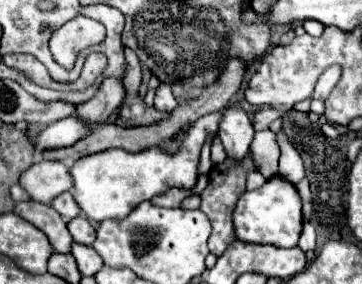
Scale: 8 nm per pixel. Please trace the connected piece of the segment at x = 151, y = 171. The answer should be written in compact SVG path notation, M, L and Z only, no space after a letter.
M222 112L202 116L188 130L188 144L182 146L180 152L174 156L158 148L148 148L138 154L130 154L122 148L112 148L76 160L76 164L70 168L70 174L74 178L72 196L76 204L80 206L80 210L88 220L96 220L96 222L108 218L122 220L130 214L130 210L134 210L140 202L150 200L154 194L162 194L168 188L192 188L198 178L200 148L208 134L218 132L220 120L222 120Z

